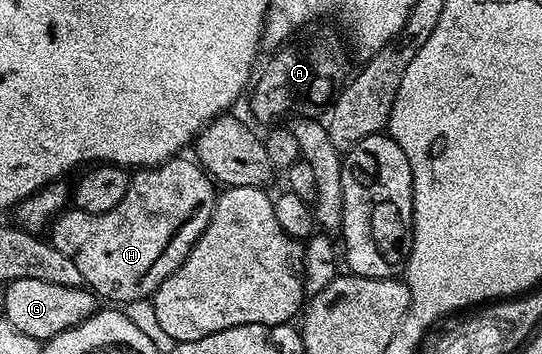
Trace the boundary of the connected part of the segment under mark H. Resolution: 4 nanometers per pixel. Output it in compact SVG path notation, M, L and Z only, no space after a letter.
M179 155L163 165L139 168L122 202L104 215L88 215L70 207L53 218L50 244L80 267L83 282L99 298L107 297L110 303L153 298L160 283L184 264L190 248L208 227L216 200L215 182L201 165L184 158Z

